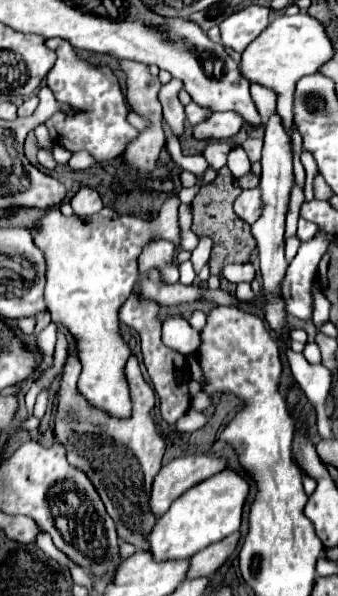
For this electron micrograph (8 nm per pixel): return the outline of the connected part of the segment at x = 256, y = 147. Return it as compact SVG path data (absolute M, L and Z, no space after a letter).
M247 138L241 146L243 146L243 150L247 152L247 156L249 156L251 162L259 162L259 160L261 160L263 140L259 140L259 138Z

